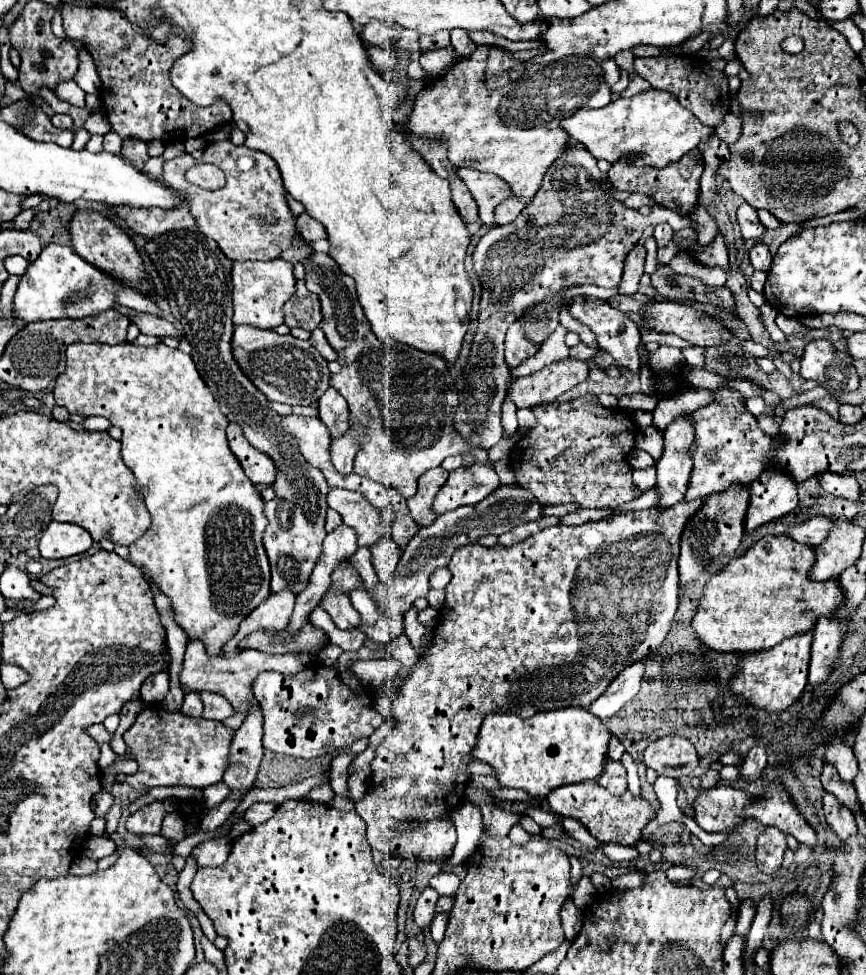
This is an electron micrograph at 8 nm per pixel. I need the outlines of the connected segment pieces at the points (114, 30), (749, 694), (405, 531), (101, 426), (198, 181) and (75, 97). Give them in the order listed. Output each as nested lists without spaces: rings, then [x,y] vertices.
[[[63,6],[61,10],[63,14],[63,28],[65,34],[69,38],[77,38],[81,40],[87,50],[91,52],[95,64],[97,64],[97,72],[101,76],[101,102],[103,102],[103,110],[111,122],[111,130],[115,134],[119,134],[123,140],[143,140],[143,142],[151,142],[151,140],[167,140],[171,134],[177,134],[179,140],[187,140],[189,136],[205,136],[207,132],[221,128],[225,124],[231,122],[231,108],[227,102],[217,100],[215,104],[201,108],[197,104],[193,104],[191,100],[187,100],[183,94],[179,94],[173,84],[169,82],[169,70],[175,62],[175,58],[179,58],[183,52],[189,50],[189,42],[185,42],[183,36],[173,36],[169,38],[169,44],[157,44],[151,42],[137,26],[133,26],[121,12],[111,10],[111,8],[77,8],[77,6]]]
[[[813,630],[799,634],[795,638],[783,640],[773,650],[745,654],[745,658],[741,660],[739,674],[735,674],[731,680],[731,688],[741,696],[745,696],[757,708],[767,708],[771,712],[785,710],[801,696],[801,692],[807,686],[811,640],[813,640]]]
[[[405,514],[405,516],[393,516],[391,538],[393,538],[393,542],[399,548],[403,548],[409,542],[409,538],[413,538],[413,534],[417,534],[419,528],[421,526],[417,522],[413,522],[413,518],[409,514]]]
[[[91,416],[83,422],[83,428],[85,430],[93,430],[93,432],[99,432],[99,430],[109,430],[111,428],[111,422],[103,416]]]
[[[197,164],[188,170],[187,177],[193,184],[211,188],[211,190],[225,186],[225,174],[213,164]]]
[[[65,80],[57,84],[57,92],[59,92],[59,100],[69,102],[69,104],[77,104],[77,106],[85,106],[85,92],[77,86],[75,80]]]

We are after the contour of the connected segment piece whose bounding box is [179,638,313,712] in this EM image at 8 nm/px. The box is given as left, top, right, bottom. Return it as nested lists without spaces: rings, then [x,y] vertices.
[[[189,638],[185,662],[181,670],[181,688],[183,692],[201,692],[201,690],[215,690],[233,704],[235,710],[245,712],[247,706],[258,704],[252,691],[252,684],[259,672],[263,670],[277,670],[283,674],[295,674],[309,666],[313,658],[309,654],[263,654],[259,650],[245,650],[241,656],[235,658],[221,658],[221,656],[209,656],[205,650],[205,644],[201,640]]]

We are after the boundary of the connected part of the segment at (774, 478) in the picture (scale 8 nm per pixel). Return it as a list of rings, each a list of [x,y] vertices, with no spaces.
[[[767,468],[755,482],[749,486],[749,508],[745,516],[745,532],[753,532],[755,528],[781,518],[797,508],[797,486],[795,482]]]

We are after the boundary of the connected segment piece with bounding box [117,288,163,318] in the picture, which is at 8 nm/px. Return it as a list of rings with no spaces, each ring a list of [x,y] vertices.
[[[131,288],[123,290],[123,292],[117,296],[117,302],[119,302],[121,306],[129,306],[129,308],[133,308],[133,310],[137,310],[137,312],[143,312],[143,314],[153,314],[153,316],[157,316],[157,318],[163,316],[163,314],[161,314],[161,308],[157,306],[155,300],[151,300],[151,298],[147,298],[147,296],[141,296],[139,292],[133,292]]]

